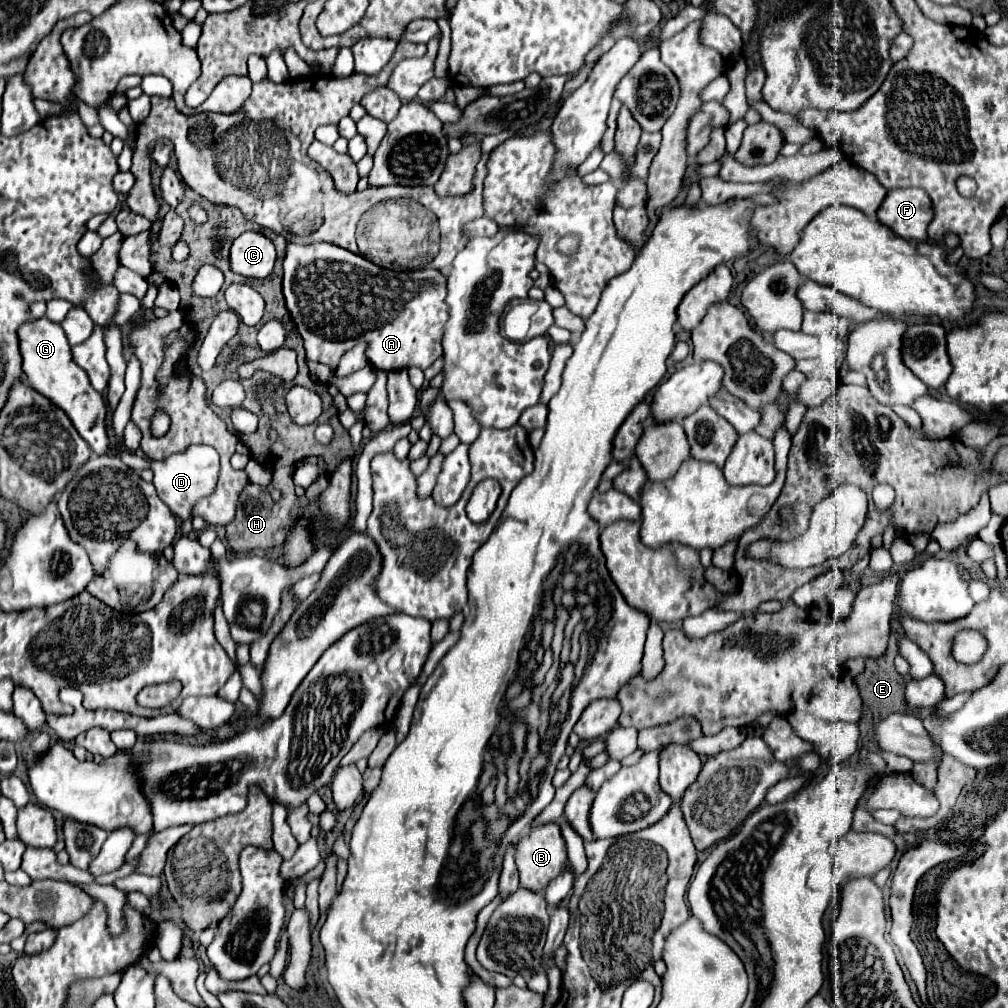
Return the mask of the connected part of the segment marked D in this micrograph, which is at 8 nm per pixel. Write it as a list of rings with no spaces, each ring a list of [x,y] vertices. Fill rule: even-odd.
[[[190,445],[188,449],[184,449],[182,453],[174,453],[170,455],[168,459],[162,459],[162,461],[153,461],[148,458],[143,458],[130,454],[117,447],[120,451],[118,457],[121,458],[123,463],[134,470],[143,470],[146,468],[154,471],[154,487],[158,491],[158,497],[170,507],[170,511],[174,515],[178,515],[180,519],[190,519],[190,509],[192,505],[210,495],[216,487],[216,481],[218,481],[218,453],[214,447],[210,445]]]

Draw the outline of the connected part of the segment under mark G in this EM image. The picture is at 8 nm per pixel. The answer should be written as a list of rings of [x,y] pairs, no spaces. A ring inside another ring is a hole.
[[[28,319],[18,329],[18,341],[20,341],[20,353],[22,353],[22,371],[32,389],[48,397],[54,405],[58,405],[72,421],[80,437],[92,447],[96,455],[106,455],[110,449],[110,441],[106,435],[106,403],[98,391],[90,385],[86,373],[74,363],[70,357],[72,349],[68,345],[68,339],[58,323],[52,323],[48,319]]]

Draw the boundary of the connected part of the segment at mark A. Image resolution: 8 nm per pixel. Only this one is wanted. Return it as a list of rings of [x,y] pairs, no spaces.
[[[290,243],[288,251],[286,251],[286,259],[284,259],[284,297],[286,297],[286,307],[304,339],[304,349],[306,349],[306,359],[308,361],[318,361],[318,363],[326,363],[332,369],[338,367],[340,357],[350,351],[354,345],[358,343],[368,343],[368,361],[376,367],[376,369],[384,369],[384,371],[398,371],[398,369],[406,369],[406,367],[420,367],[422,371],[428,369],[438,357],[442,357],[442,327],[448,319],[448,305],[444,303],[446,299],[446,277],[438,271],[438,269],[418,269],[418,271],[390,271],[390,269],[382,269],[374,263],[370,263],[366,257],[356,255],[352,251],[346,251],[342,247],[336,247],[332,243],[312,243],[312,245],[296,245]]]

